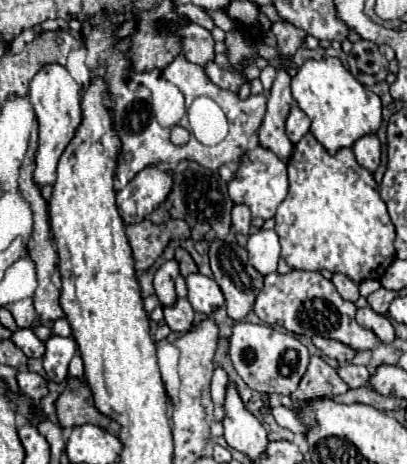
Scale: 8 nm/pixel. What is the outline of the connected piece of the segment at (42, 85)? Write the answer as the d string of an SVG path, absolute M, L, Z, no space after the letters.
M46 64L30 82L30 100L34 104L34 112L40 126L40 142L36 152L36 170L34 182L38 186L54 184L56 178L56 164L62 156L62 150L68 146L74 130L80 126L82 110L80 110L80 86L70 76L70 72L62 64Z

